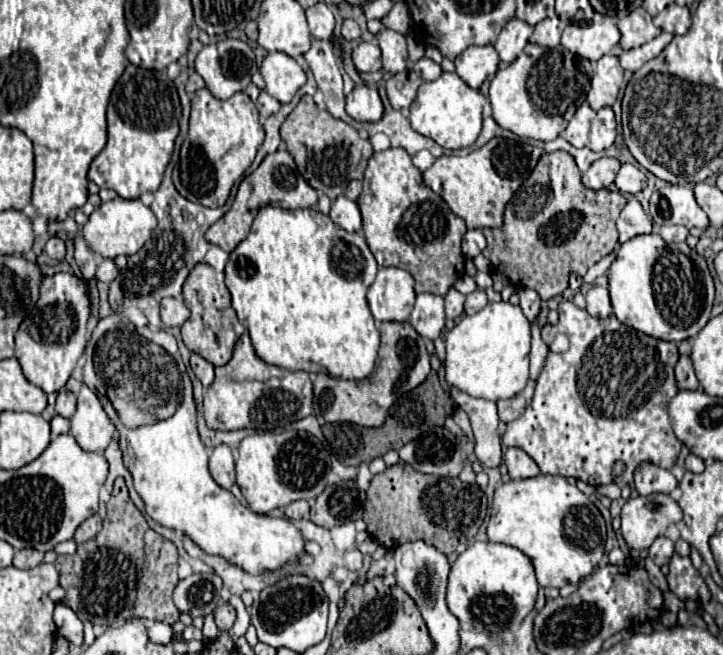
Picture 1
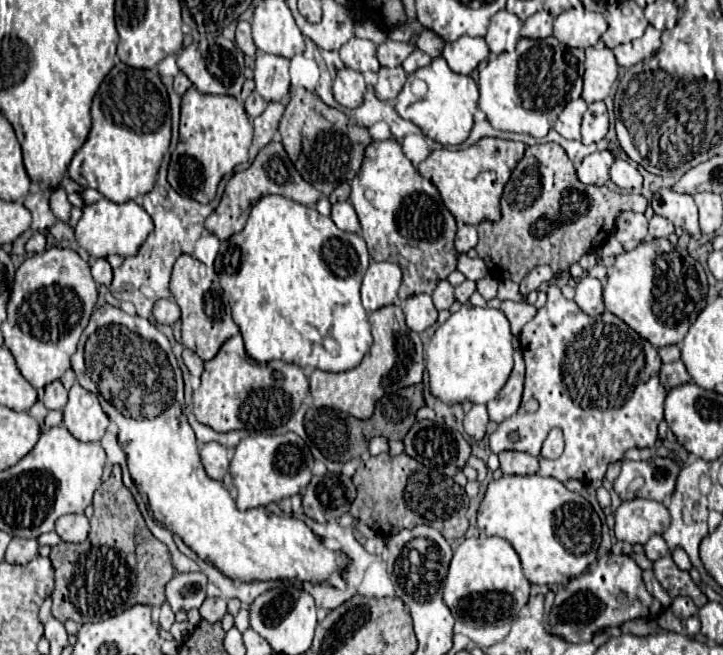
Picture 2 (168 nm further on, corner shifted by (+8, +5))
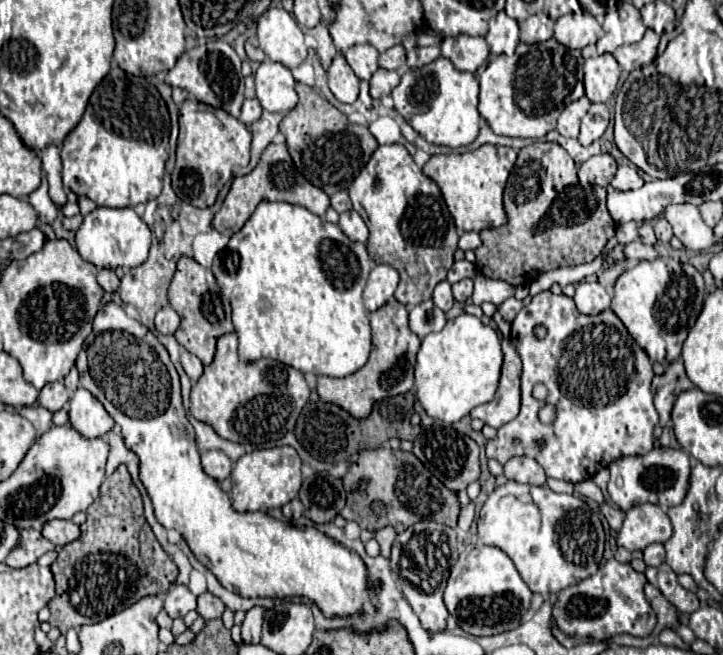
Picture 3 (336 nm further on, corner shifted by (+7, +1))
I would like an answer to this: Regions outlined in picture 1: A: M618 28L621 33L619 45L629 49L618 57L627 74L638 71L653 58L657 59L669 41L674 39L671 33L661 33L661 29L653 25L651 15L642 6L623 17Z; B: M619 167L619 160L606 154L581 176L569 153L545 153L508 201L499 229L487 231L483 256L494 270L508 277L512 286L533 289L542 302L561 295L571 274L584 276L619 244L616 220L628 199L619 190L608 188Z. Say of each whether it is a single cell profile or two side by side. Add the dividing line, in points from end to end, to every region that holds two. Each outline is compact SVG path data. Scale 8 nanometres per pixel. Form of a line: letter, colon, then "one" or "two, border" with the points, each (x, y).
A: two, border (661, 33), (651, 40), (629, 49)
B: two, border (582, 176), (581, 181), (586, 186), (595, 189), (607, 188)

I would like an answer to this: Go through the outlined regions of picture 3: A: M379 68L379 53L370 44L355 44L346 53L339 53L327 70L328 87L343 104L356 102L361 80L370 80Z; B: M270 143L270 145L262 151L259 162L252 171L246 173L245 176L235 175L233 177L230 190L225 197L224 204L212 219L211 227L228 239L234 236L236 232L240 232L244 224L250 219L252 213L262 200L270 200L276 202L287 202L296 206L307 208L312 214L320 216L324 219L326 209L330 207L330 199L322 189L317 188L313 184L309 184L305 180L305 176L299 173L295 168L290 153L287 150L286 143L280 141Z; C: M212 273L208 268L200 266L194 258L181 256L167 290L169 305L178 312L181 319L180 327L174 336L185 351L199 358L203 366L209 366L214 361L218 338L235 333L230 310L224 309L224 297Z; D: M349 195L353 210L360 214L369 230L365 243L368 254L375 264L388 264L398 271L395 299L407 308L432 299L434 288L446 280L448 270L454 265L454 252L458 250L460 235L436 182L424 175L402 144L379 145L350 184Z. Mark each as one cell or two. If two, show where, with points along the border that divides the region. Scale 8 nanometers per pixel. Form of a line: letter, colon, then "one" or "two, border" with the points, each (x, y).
A: two, border (343, 53), (342, 55), (346, 63), (360, 80)
B: one
C: one
D: one

